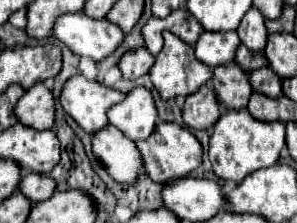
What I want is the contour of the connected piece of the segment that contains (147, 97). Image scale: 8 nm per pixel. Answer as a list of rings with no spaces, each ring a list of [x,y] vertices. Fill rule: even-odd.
[[[142,86],[132,88],[120,104],[112,106],[106,112],[106,116],[108,122],[116,126],[132,142],[148,138],[154,132],[158,120],[152,94]]]

